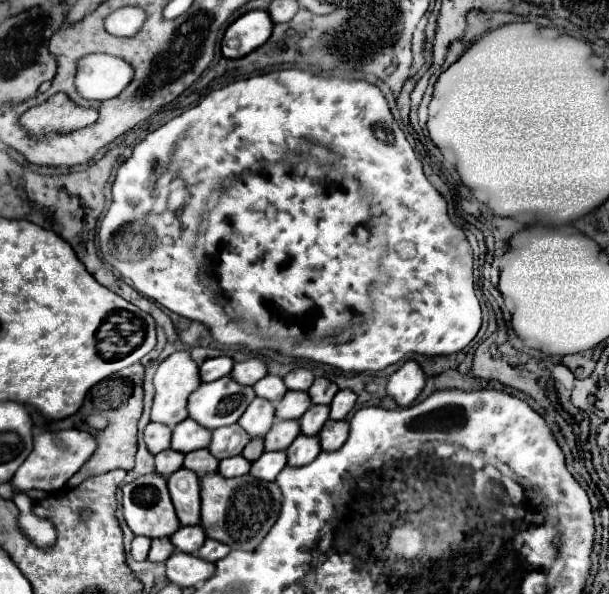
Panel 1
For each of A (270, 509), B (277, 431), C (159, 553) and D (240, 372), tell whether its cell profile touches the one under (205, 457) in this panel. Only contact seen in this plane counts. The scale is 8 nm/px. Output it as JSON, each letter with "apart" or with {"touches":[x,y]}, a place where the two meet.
{"A":{"touches":[208,473]},"B":"apart","C":"apart","D":"apart"}

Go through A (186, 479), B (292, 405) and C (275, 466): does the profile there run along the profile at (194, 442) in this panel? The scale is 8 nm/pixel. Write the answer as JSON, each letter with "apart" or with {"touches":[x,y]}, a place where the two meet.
{"A":"apart","B":"apart","C":"apart"}

